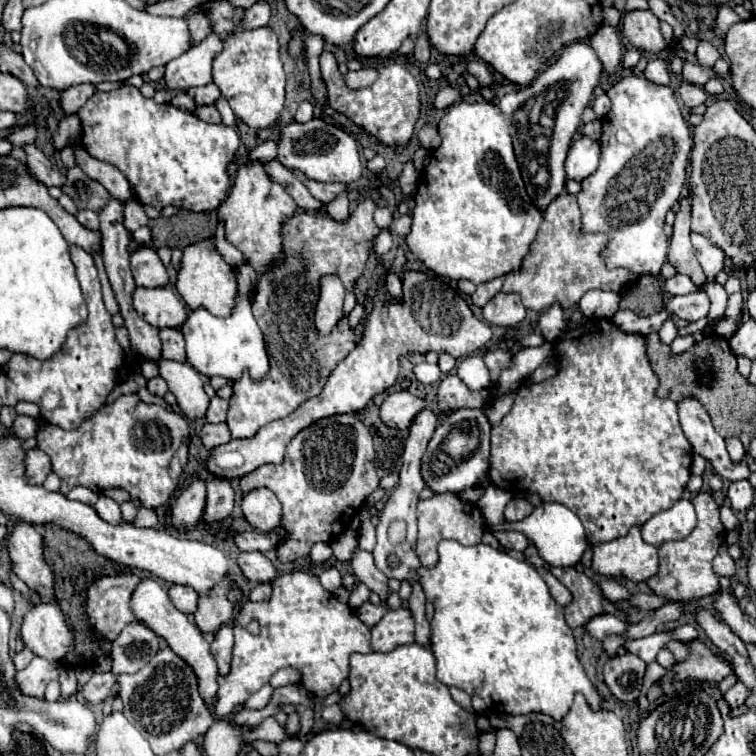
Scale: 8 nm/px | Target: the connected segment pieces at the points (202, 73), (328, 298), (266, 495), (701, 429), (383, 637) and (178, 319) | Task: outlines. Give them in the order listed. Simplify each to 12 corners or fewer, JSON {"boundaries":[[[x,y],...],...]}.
{"boundaries":[[[210,33],[166,65],[174,91],[212,83],[212,61],[224,49]],[[340,277],[320,279],[314,323],[328,335],[346,315]],[[270,489],[244,495],[242,511],[258,533],[280,529],[280,501]],[[696,399],[678,403],[694,453],[730,481],[751,471],[728,457],[724,439]],[[406,607],[388,609],[372,627],[372,649],[414,643]],[[168,287],[136,289],[136,313],[156,329],[182,329],[188,309]]]}

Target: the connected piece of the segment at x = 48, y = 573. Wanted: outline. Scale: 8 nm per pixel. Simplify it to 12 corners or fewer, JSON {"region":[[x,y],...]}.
{"region":[[20,521],[8,537],[12,571],[58,603],[42,535]]}

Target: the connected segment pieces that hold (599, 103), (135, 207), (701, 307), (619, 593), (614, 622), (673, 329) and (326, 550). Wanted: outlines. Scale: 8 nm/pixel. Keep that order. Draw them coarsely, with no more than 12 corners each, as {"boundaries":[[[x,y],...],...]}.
{"boundaries":[[[598,93],[592,101],[592,109],[598,119],[604,119],[610,109],[606,93]],[[136,199],[124,203],[124,227],[134,233],[150,219]],[[700,289],[684,297],[670,297],[660,311],[692,323],[706,317],[708,295]],[[604,579],[600,589],[608,601],[622,601],[630,593],[614,579]],[[598,615],[586,627],[594,639],[624,637],[628,623],[616,615]],[[666,321],[658,333],[670,345],[678,337],[674,321]],[[316,543],[310,557],[322,565],[332,557],[332,549],[326,543]]]}

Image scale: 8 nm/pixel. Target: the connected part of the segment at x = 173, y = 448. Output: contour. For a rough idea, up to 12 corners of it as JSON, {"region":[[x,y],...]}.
{"region":[[132,393],[74,431],[46,423],[64,495],[122,487],[170,499],[188,463],[186,417]]}

